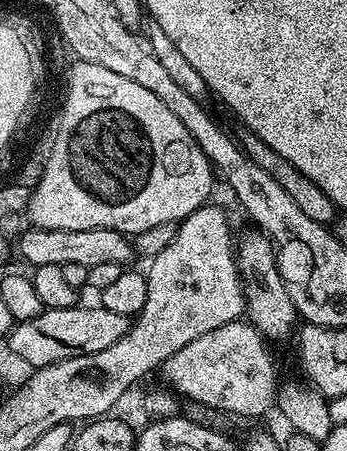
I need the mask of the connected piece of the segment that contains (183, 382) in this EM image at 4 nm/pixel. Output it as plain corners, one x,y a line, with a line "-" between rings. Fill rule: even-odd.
238,321
219,325
219,329
211,329
211,333
203,333
203,337
195,337
191,345
183,345
179,353
159,368
159,375
166,379
168,386
182,400
190,399
193,403
202,403
213,411
226,411
229,415
261,415
268,407
274,406
277,398
279,378
277,379
277,363
269,352
270,344
264,335
248,321

